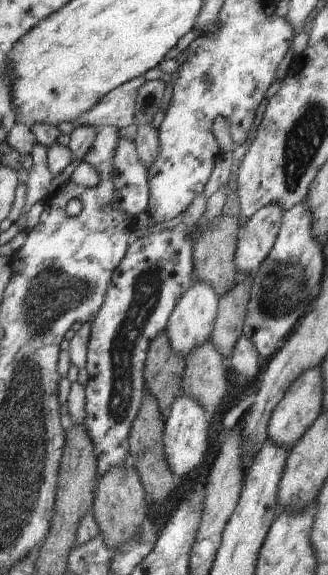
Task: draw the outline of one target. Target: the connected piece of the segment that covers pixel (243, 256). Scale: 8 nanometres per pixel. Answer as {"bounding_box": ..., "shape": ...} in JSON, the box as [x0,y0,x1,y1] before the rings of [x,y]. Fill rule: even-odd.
{"bounding_box":[235,203,284,276],"shape":[[[279,203],[259,209],[237,233],[235,267],[240,276],[254,275],[273,247],[284,211]]]}

